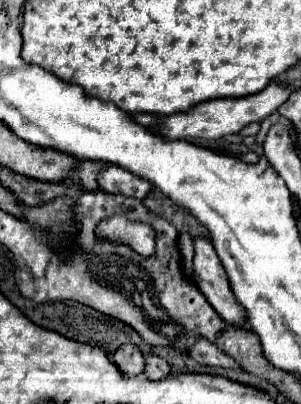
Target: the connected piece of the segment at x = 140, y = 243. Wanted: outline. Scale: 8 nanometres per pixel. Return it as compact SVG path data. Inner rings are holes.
M112 216L98 224L96 234L102 234L104 238L114 242L126 242L142 256L154 254L154 230L144 222L132 222L122 216Z

